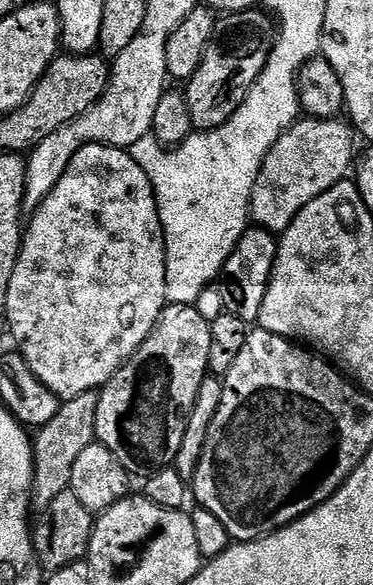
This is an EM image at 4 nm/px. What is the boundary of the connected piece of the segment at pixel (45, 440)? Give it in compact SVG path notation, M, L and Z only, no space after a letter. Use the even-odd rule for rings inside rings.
M83 394L77 398L67 399L61 405L58 416L50 420L50 424L39 427L34 438L34 461L36 463L36 475L32 478L32 493L37 507L43 508L51 504L54 496L62 496L64 490L70 487L70 476L74 472L74 460L82 456L82 451L96 441L96 404L92 394Z

